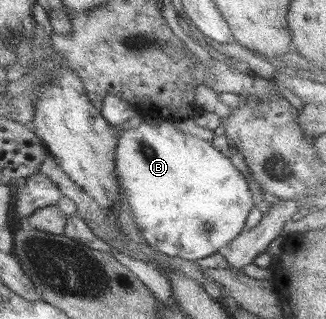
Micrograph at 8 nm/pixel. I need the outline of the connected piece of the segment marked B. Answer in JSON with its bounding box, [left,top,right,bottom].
[115,118,255,262]

